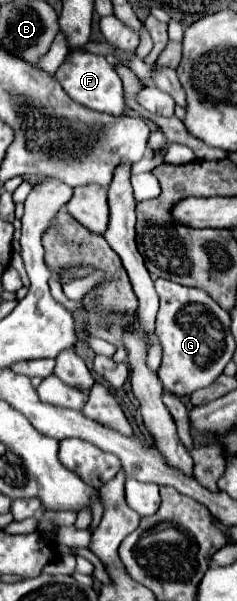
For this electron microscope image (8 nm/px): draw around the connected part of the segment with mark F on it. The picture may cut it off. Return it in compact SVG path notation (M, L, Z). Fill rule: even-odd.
M72 53L56 71L56 79L66 89L66 93L76 99L80 105L112 113L112 115L124 115L124 91L122 81L116 73L116 69L102 57L102 55L90 55L90 53Z

